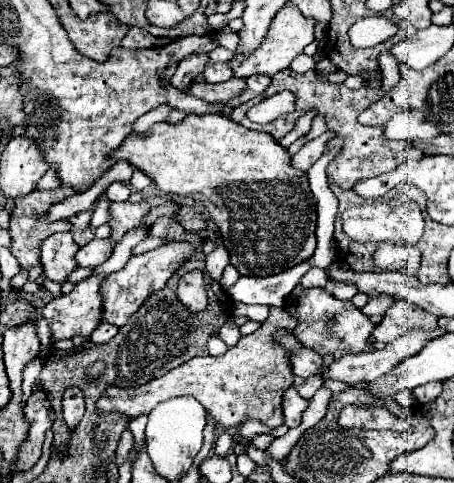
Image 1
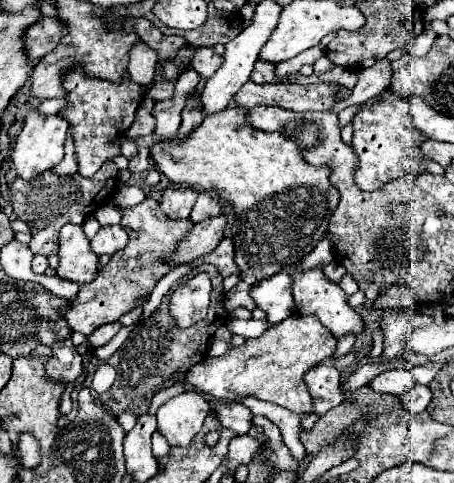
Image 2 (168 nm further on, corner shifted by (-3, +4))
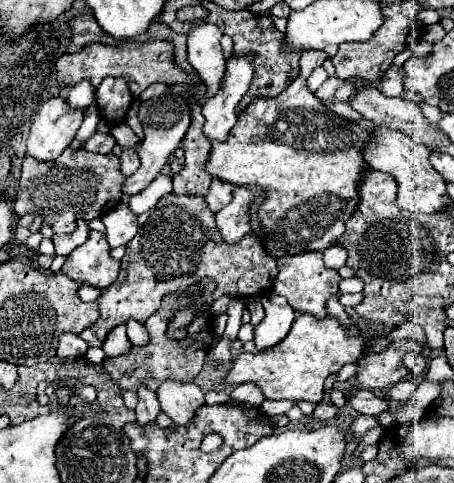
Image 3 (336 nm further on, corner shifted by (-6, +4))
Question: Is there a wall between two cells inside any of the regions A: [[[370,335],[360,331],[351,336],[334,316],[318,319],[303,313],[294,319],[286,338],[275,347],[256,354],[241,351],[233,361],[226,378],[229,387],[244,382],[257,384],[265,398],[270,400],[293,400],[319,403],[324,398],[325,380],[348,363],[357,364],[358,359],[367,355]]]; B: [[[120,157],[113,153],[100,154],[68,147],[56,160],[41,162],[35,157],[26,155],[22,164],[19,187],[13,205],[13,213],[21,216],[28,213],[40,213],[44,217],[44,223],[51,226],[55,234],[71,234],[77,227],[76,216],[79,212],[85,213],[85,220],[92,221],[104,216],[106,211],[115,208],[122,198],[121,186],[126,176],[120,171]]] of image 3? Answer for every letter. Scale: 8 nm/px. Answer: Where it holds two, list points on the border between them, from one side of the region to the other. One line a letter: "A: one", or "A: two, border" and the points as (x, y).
A: one
B: one

